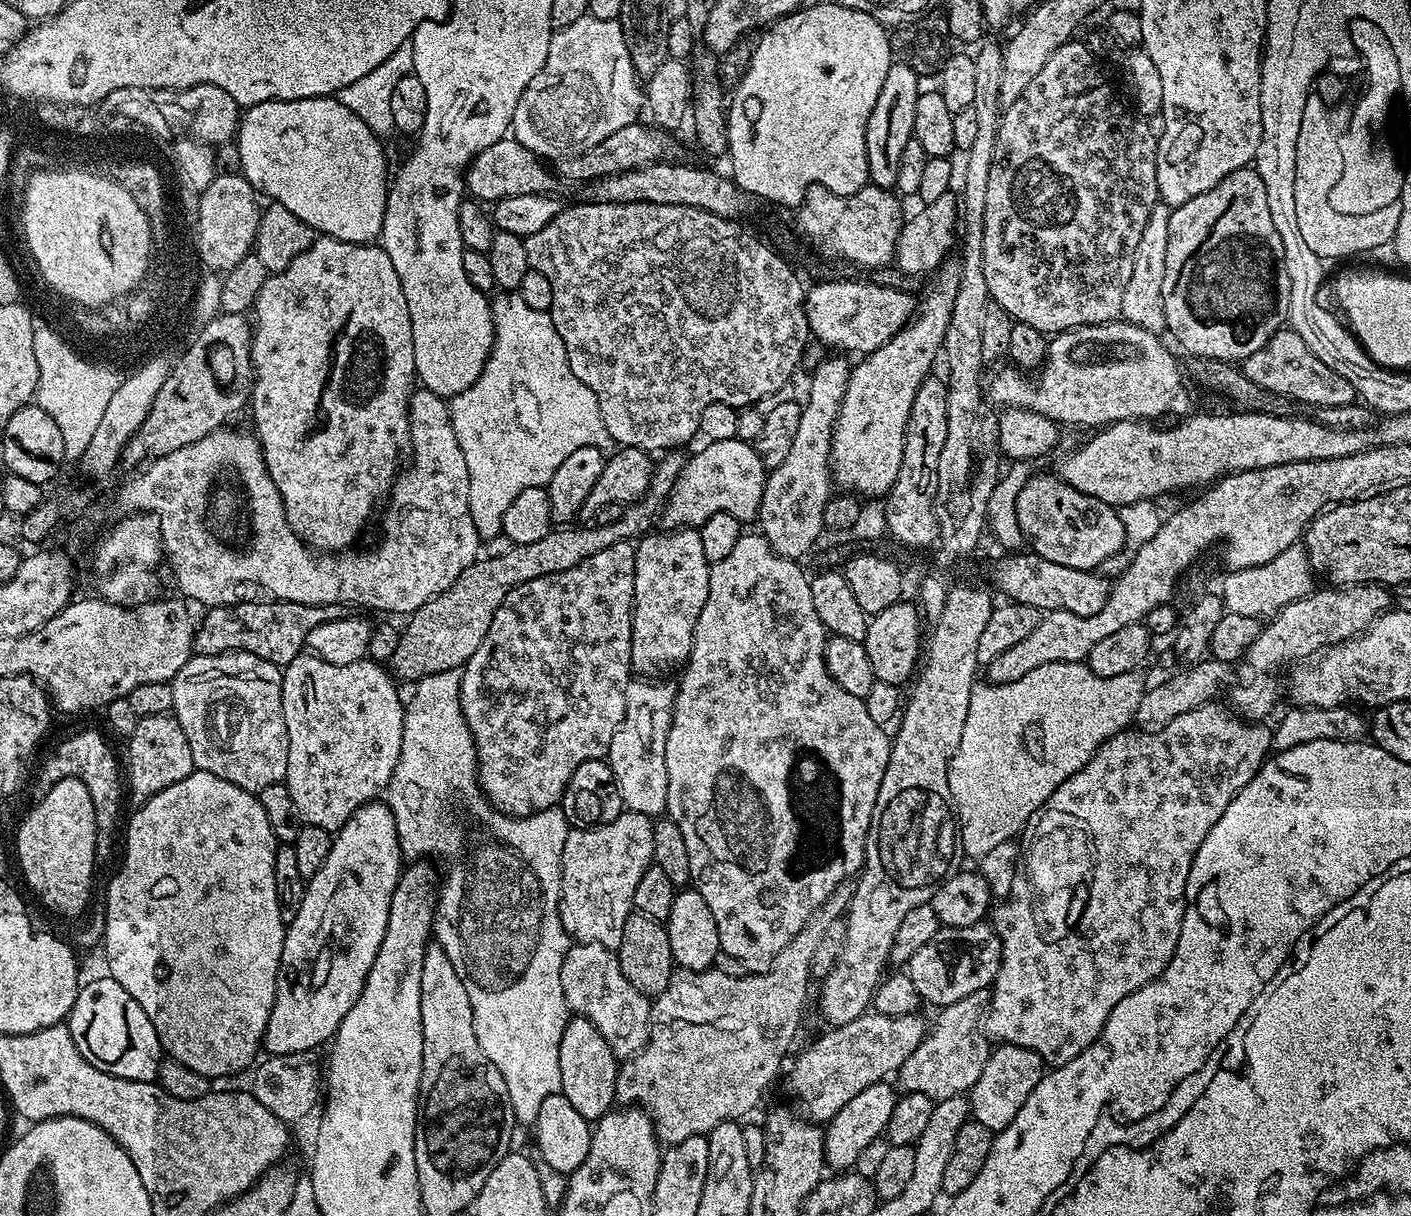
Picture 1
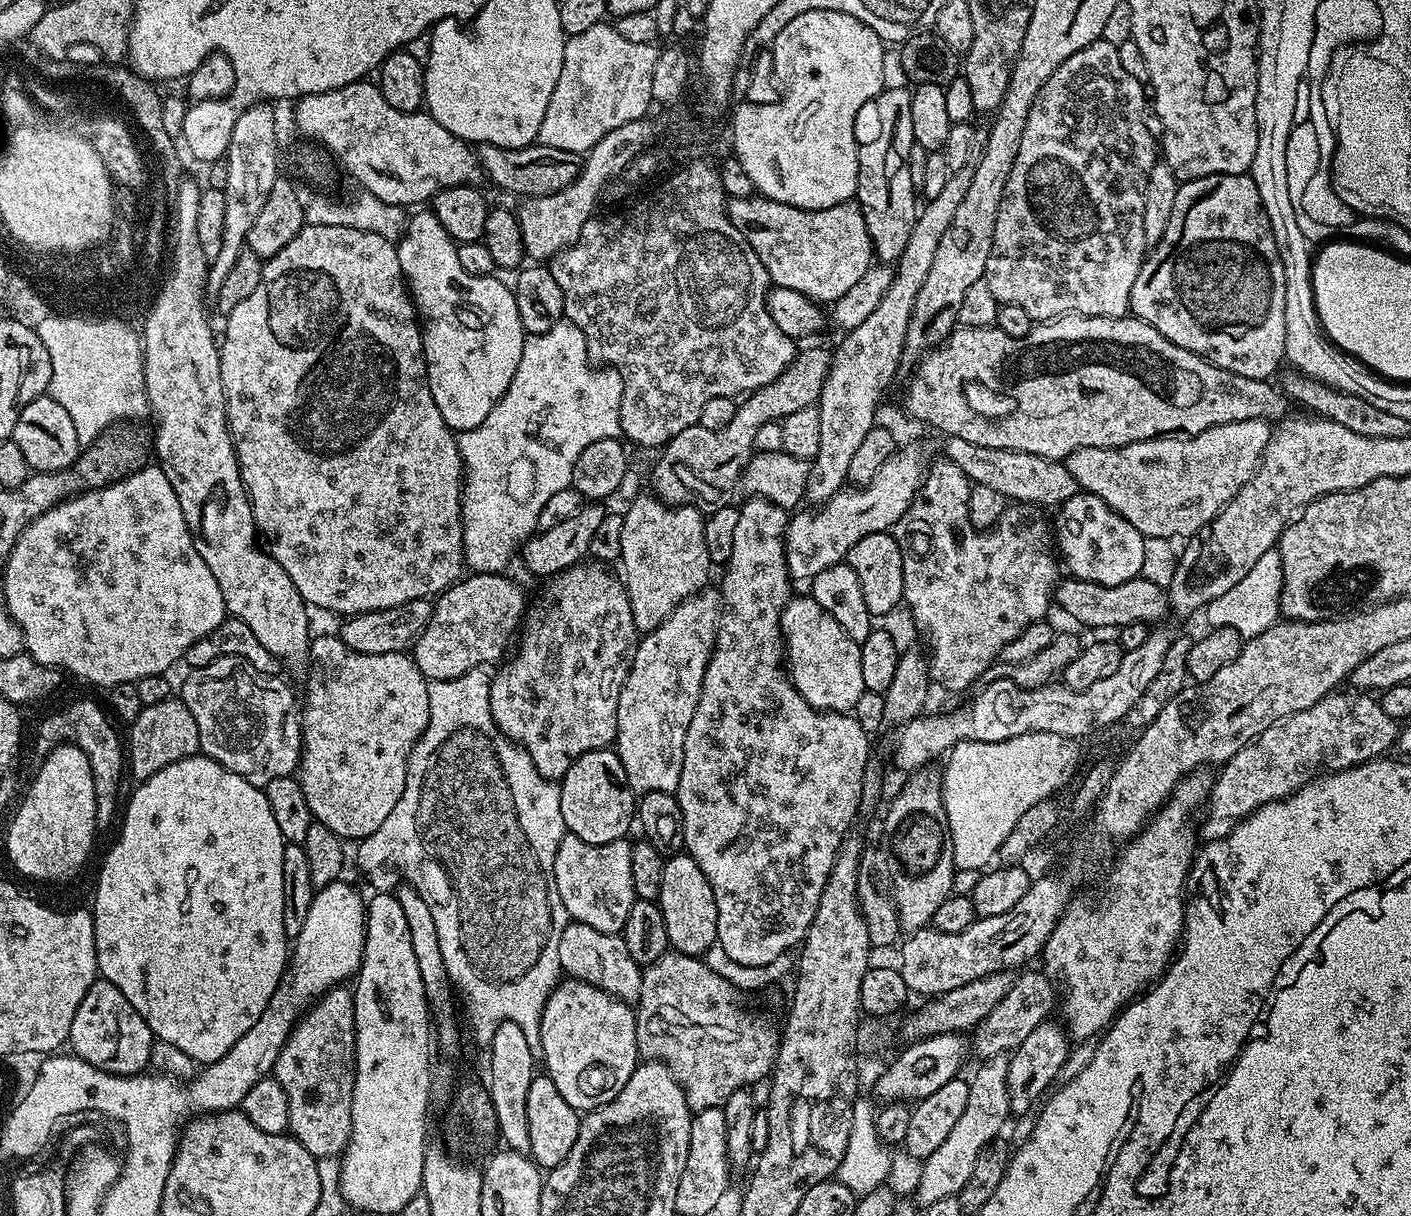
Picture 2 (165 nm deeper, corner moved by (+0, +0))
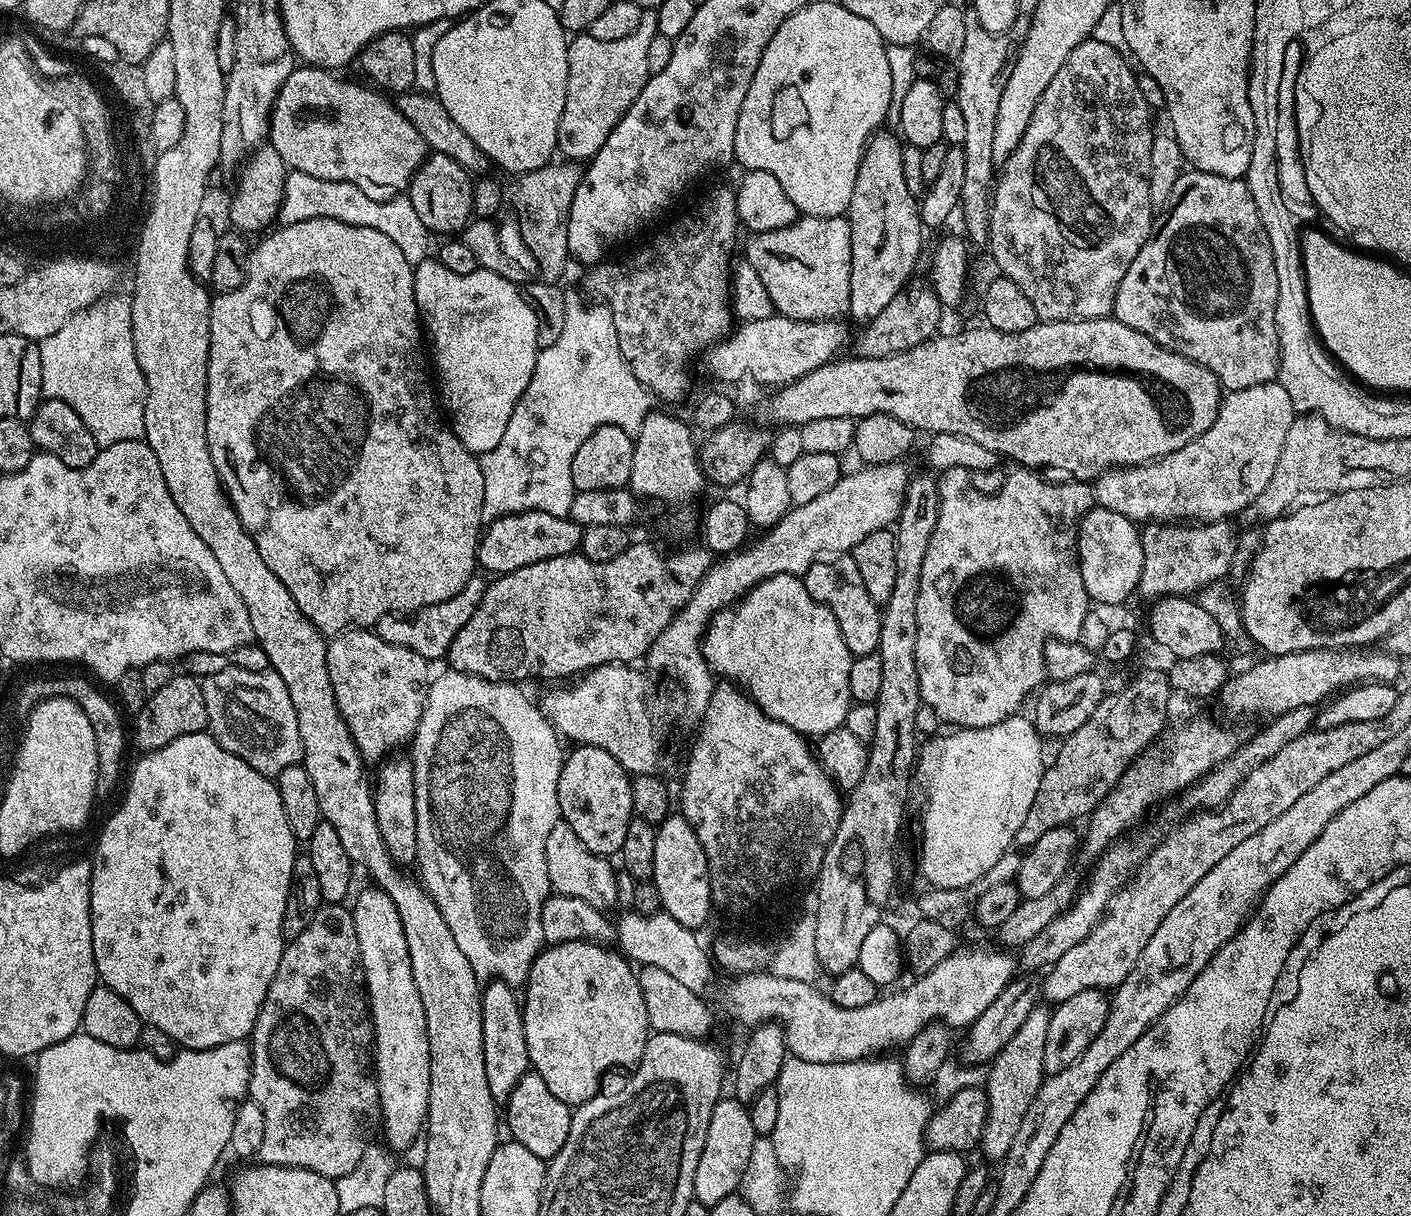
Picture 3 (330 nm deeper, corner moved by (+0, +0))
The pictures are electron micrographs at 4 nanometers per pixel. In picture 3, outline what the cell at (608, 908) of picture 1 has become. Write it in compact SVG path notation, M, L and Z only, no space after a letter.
M563 822L556 824L546 838L546 874L552 883L553 893L582 898L582 902L590 902L590 906L609 910L620 896L620 884L616 881L612 863L609 857L586 850L586 846L582 846L582 838L578 838L578 834L574 834L574 830L570 830L570 826Z

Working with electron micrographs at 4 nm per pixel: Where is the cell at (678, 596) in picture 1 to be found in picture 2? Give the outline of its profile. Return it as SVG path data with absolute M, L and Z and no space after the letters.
M655 495L636 496L622 515L622 554L619 567L624 567L622 579L624 588L630 598L630 610L634 614L634 626L637 633L647 634L657 628L683 600L690 598L709 583L708 568L713 567L712 559L706 554L706 534L704 533L704 516L701 509L690 504L669 506Z

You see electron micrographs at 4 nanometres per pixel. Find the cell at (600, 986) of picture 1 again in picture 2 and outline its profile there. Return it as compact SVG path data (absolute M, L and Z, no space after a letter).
M570 922L562 930L562 938L558 941L558 962L561 969L573 979L598 986L630 1005L639 1001L644 974L641 965L630 958L630 950L626 950L623 935Z

